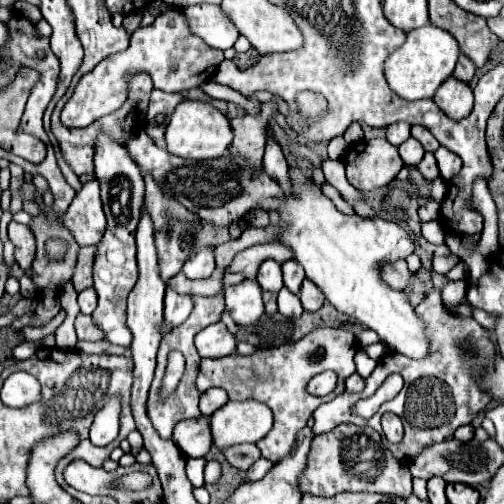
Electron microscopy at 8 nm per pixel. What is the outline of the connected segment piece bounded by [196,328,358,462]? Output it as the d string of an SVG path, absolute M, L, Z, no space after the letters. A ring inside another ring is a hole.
M316 328L316 330L312 330L310 334L306 334L302 340L298 340L298 342L292 342L292 344L282 344L282 346L276 346L276 348L256 348L256 352L254 354L250 354L250 356L242 356L242 354L234 354L234 356L224 356L224 358L204 358L202 360L202 364L200 364L200 374L198 374L198 380L196 380L196 386L198 386L198 390L202 390L202 392L206 392L208 388L212 388L212 386L220 386L220 388L224 388L226 392L228 392L228 396L230 396L230 400L246 400L246 398L252 398L252 400L260 400L260 402L264 402L272 412L274 412L274 428L270 430L270 434L266 436L266 438L262 438L256 446L260 448L260 452L262 452L262 458L268 458L268 460L272 460L272 462L280 462L284 456L288 456L290 452L292 452L292 448L294 448L294 444L296 444L296 438L298 438L298 432L306 426L306 422L308 422L308 418L312 416L312 412L320 406L320 404L324 404L324 402L328 402L328 400L332 400L332 398L336 398L336 396L340 396L342 392L344 392L344 380L348 378L348 376L352 376L354 372L356 372L356 364L354 364L354 354L356 354L356 350L358 350L358 344L356 344L356 338L354 338L354 334L352 332L348 332L348 330L342 330L342 328ZM324 370L334 370L336 374L338 374L338 386L336 386L336 390L330 394L330 396L324 396L324 398L316 398L316 396L308 396L308 392L306 392L306 384L308 384L308 380L314 376L314 374L318 374L318 372L324 372Z

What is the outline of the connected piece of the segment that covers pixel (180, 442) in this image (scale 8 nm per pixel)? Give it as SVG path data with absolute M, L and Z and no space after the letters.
M208 416L178 422L172 440L186 458L204 458L212 446Z

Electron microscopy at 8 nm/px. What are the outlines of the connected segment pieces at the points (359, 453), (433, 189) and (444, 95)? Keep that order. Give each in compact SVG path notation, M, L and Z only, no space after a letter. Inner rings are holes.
M340 424L330 432L318 434L312 440L308 470L300 476L302 492L314 496L336 496L340 492L380 492L392 496L412 494L412 474L406 464L396 462L390 450L380 442L380 436L370 428ZM364 436L364 440L360 440Z
M436 178L428 184L428 192L430 192L430 198L436 200L436 202L442 202L444 196L446 196L446 182L442 178Z
M450 76L436 90L434 102L438 104L438 108L446 116L450 116L454 120L462 120L464 116L470 114L474 98L472 98L472 90L470 90L470 86L466 82Z

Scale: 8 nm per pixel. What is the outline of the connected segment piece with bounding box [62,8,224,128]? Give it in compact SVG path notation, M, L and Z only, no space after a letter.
M172 8L168 12L162 12L160 16L156 16L156 20L150 26L138 28L132 34L128 50L108 56L94 70L90 70L80 78L72 98L66 102L62 110L62 124L84 128L94 120L120 108L128 94L126 90L128 74L132 70L146 70L152 76L156 90L182 92L188 88L196 88L200 82L212 78L212 74L216 74L222 60L224 60L224 52L210 48L208 44L204 44L204 40L200 40L190 32L182 8Z

